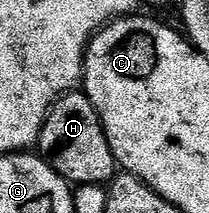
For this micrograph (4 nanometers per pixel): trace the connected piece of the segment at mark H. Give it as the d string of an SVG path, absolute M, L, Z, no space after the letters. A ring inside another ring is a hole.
M73 92L61 94L46 116L40 133L38 150L73 187L82 185L104 186L111 183L118 173L116 157L106 140L106 132L94 104L90 104L87 94Z

